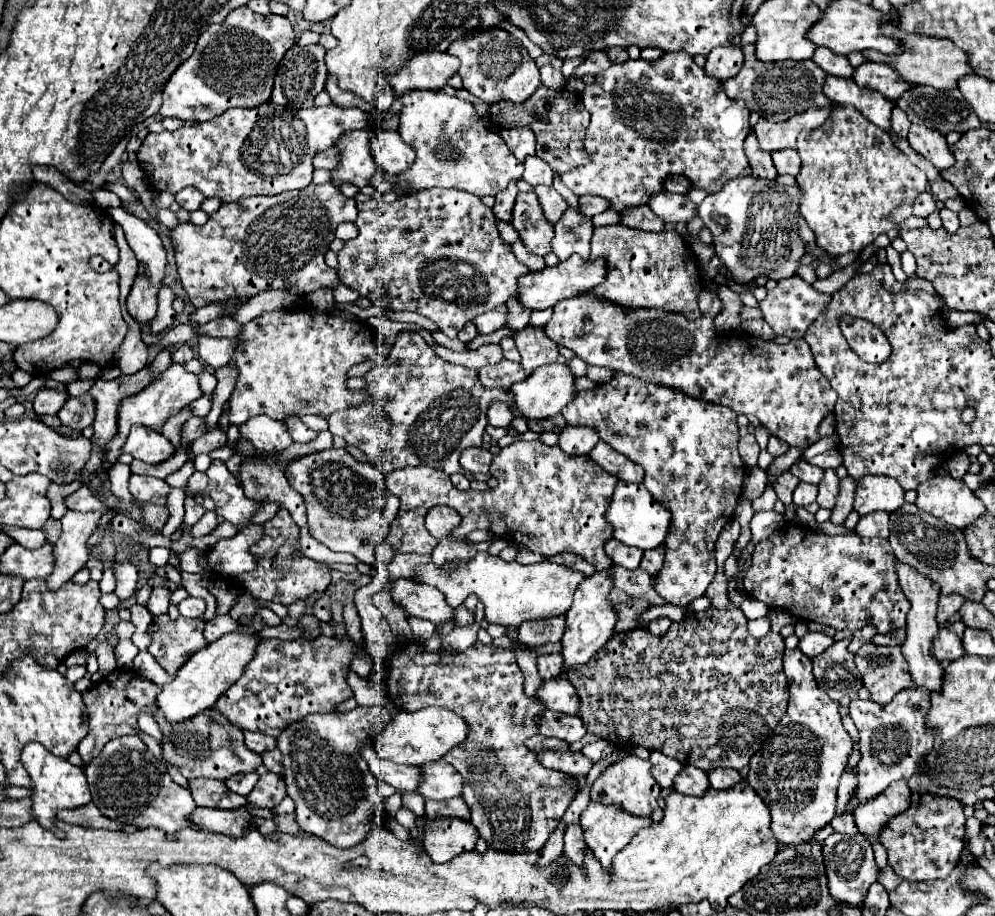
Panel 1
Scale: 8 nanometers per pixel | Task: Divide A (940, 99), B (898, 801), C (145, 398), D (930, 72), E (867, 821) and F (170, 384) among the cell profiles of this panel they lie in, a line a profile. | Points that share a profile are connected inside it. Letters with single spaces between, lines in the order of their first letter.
A
B E
C F
D

